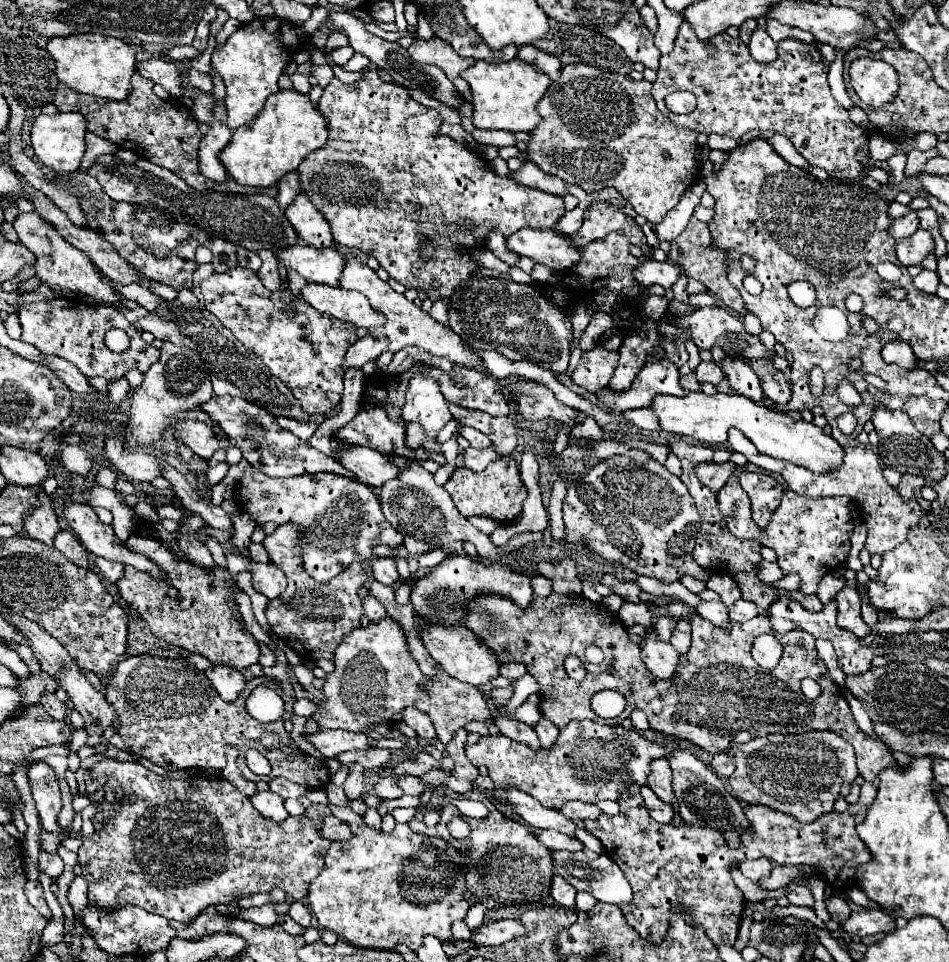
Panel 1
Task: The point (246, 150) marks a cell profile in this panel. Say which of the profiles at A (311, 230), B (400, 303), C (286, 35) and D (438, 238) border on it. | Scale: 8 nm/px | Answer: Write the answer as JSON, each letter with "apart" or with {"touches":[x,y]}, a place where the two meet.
{"A":"apart","B":"apart","C":{"touches":[259,112]},"D":{"touches":[324,143]}}

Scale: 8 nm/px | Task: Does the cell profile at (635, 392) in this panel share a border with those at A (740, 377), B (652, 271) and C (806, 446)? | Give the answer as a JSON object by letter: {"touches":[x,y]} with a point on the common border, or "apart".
{"A":"apart","B":"apart","C":{"touches":[666,394]}}

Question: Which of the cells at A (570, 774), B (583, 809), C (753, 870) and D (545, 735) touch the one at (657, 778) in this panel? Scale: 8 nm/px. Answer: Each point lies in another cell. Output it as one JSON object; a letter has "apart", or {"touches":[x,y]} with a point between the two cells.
{"A":{"touches":[650,765]},"B":"apart","C":"apart","D":"apart"}

